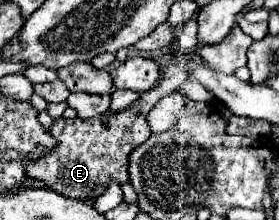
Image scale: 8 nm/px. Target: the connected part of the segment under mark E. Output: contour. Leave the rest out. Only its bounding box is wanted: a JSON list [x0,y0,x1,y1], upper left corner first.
[24,53,188,201]

